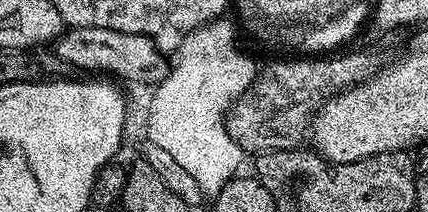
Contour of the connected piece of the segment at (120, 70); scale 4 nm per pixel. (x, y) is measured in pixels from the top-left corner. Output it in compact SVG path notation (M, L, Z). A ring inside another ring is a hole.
M69 27L57 36L55 50L58 57L69 63L70 68L82 67L85 73L118 75L113 77L126 79L129 83L156 85L164 81L171 70L170 60L165 60L166 52L150 36L123 33L115 29Z

